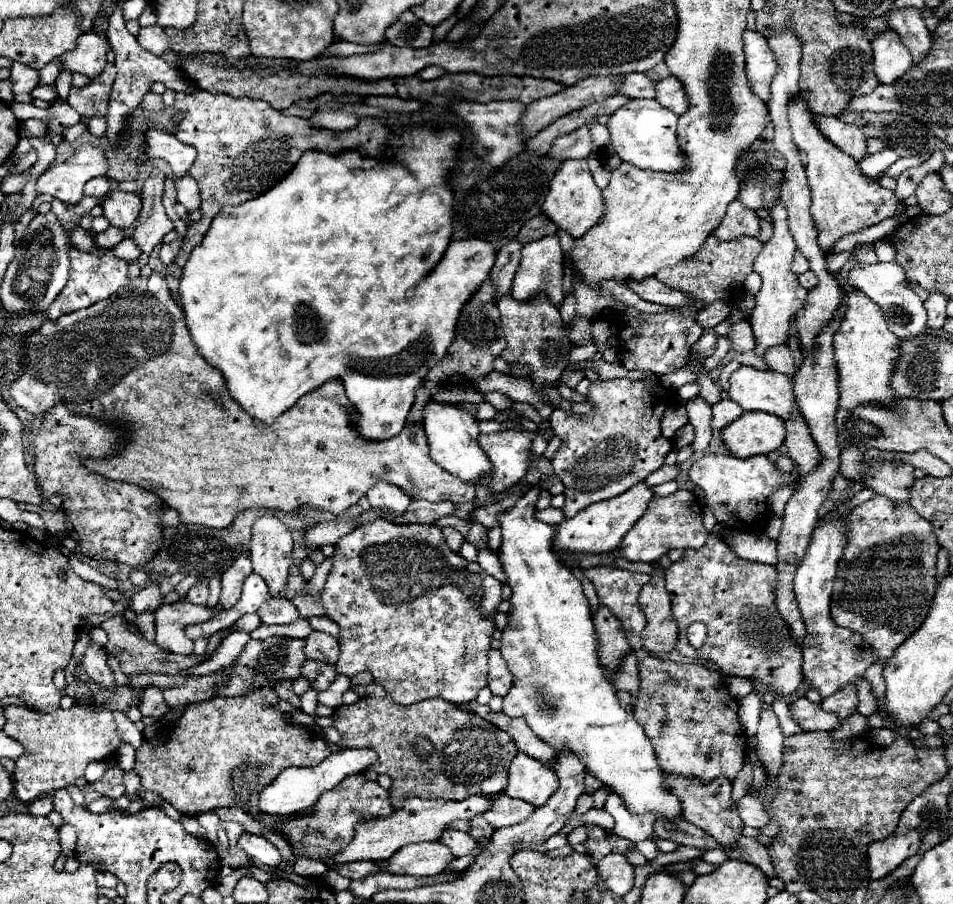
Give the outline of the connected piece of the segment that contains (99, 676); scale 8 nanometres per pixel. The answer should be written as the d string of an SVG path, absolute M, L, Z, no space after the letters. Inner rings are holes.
M89 639L87 651L85 651L83 659L81 659L81 665L85 667L87 675L89 675L95 683L105 685L105 687L109 687L109 685L115 683L113 673L111 673L111 669L107 667L107 653L103 651L101 645L97 645L97 643L91 641L91 639Z

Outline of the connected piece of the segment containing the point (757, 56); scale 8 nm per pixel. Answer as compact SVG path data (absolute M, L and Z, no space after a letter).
M745 31L745 63L747 63L747 81L753 93L767 101L769 99L769 85L773 75L777 73L775 55L767 43L767 39L757 31Z

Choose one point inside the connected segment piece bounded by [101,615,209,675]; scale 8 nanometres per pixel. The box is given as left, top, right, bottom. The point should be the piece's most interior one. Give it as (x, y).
(137, 655)

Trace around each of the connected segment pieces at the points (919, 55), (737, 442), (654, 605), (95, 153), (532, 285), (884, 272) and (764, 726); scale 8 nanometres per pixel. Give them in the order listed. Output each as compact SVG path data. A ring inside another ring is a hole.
M903 7L895 11L887 11L883 19L887 21L889 27L893 27L899 33L899 37L911 51L913 61L919 63L931 49L931 33L925 27L921 13L915 7Z
M761 411L743 413L739 419L723 429L723 441L735 457L767 455L779 449L783 445L783 439L783 419Z
M653 563L651 579L641 589L639 605L647 617L647 625L641 633L643 647L657 655L673 651L679 629L671 613L671 599L665 589L665 571L659 563Z
M81 145L73 157L47 169L37 179L37 193L49 193L55 199L79 203L83 185L97 175L105 175L107 169L109 161L101 147Z
M547 235L537 241L529 241L523 245L521 265L515 273L511 295L517 301L527 301L535 297L537 293L545 293L553 305L559 305L563 301L563 275L565 275L565 257L559 245L557 235Z
M889 261L889 263L873 263L873 265L863 265L857 263L849 275L847 275L847 283L851 287L861 289L867 297L871 297L883 311L883 317L887 319L887 325L891 329L891 333L895 333L897 337L915 337L919 333L927 331L927 313L923 307L921 297L913 291L909 279L905 277L905 269L901 267L901 263L897 261Z
M769 705L761 709L757 729L757 753L769 773L777 773L783 763L783 733L777 715Z

